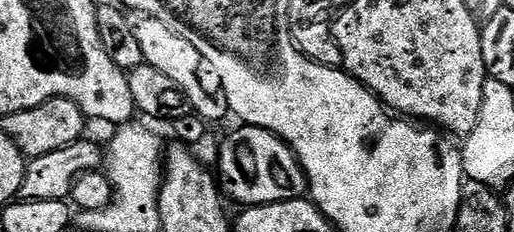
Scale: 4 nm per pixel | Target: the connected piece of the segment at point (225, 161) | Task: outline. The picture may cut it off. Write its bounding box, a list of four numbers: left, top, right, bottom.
[216,126,307,206]

